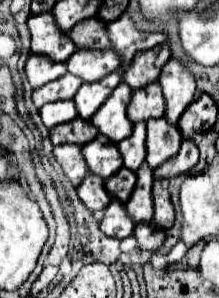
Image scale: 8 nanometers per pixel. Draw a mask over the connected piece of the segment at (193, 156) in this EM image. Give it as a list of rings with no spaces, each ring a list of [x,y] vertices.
[[[183,139],[179,153],[175,157],[171,157],[169,161],[161,163],[153,171],[153,175],[155,177],[167,177],[167,179],[171,179],[171,177],[189,173],[197,165],[197,161],[199,161],[199,149],[197,149],[195,141],[193,139]]]

